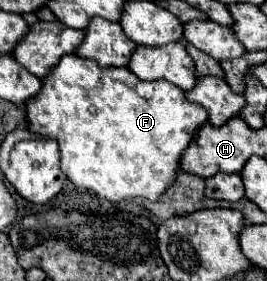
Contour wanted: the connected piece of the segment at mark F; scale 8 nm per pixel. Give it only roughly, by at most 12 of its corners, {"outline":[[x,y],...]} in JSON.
{"outline":[[65,55],[29,99],[69,181],[157,201],[209,119],[165,79]]}

